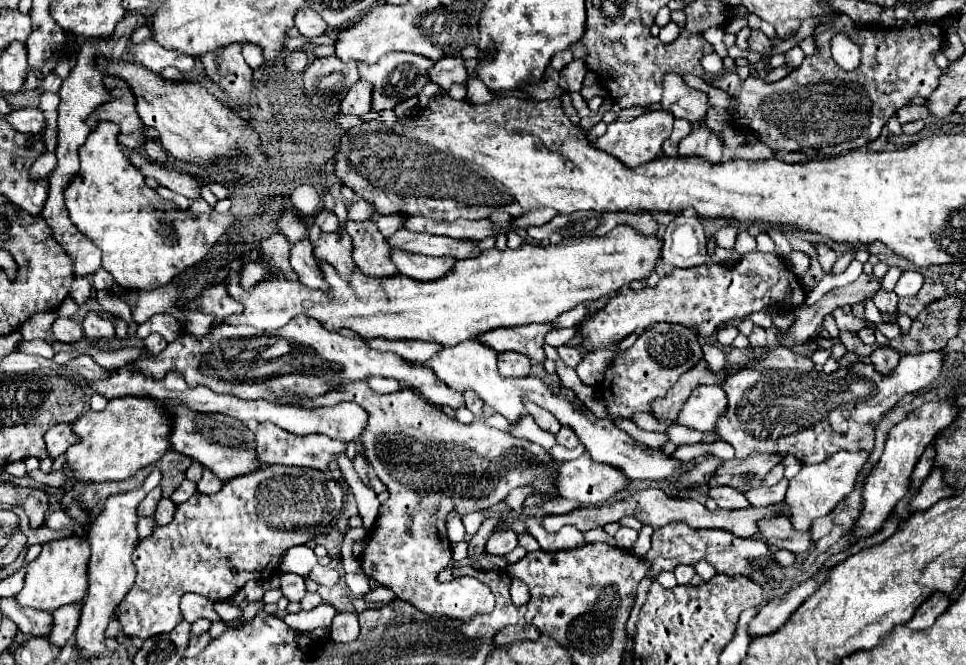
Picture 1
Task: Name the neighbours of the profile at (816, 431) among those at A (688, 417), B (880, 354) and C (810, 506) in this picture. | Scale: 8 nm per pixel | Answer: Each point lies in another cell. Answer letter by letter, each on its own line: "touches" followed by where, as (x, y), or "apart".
A: touches (727, 407)
B: touches (885, 372)
C: touches (836, 452)

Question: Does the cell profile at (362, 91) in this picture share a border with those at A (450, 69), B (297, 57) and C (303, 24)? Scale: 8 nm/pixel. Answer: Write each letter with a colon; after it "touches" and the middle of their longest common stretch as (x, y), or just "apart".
A: apart
B: apart
C: apart

